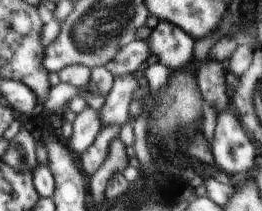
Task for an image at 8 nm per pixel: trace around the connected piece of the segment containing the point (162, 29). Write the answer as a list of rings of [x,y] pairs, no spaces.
[[[158,22],[146,41],[151,54],[171,73],[185,69],[194,60],[196,40],[171,22]]]

